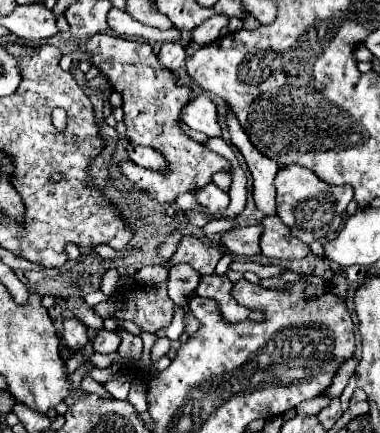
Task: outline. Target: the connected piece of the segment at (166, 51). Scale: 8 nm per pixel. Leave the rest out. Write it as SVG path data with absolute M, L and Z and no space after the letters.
M173 41L173 43L163 43L163 47L161 47L161 51L159 51L159 61L167 67L167 69L171 69L171 71L177 71L181 65L183 65L183 61L185 61L185 47L181 45L181 43L177 43L177 41Z

